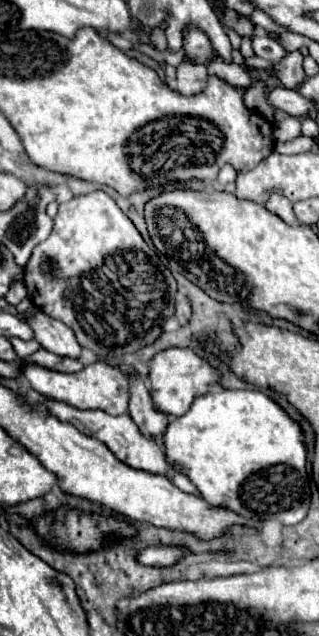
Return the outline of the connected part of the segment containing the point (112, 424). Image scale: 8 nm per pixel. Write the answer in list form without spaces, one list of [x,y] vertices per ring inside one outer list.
[[[48,401],[46,407],[50,409],[52,415],[56,415],[62,421],[72,423],[74,427],[78,427],[78,431],[92,435],[96,439],[100,439],[104,445],[108,445],[108,449],[128,467],[132,469],[140,469],[140,471],[148,471],[148,473],[156,473],[156,475],[170,475],[170,465],[166,463],[164,455],[162,455],[162,447],[158,447],[158,443],[152,437],[146,437],[140,433],[138,425],[132,421],[132,417],[128,413],[124,415],[108,415],[106,411],[82,411],[76,407],[70,407],[66,403],[60,401]]]

